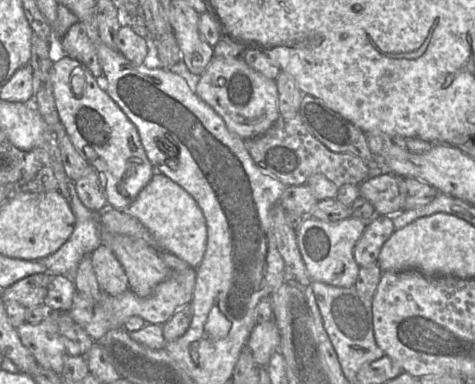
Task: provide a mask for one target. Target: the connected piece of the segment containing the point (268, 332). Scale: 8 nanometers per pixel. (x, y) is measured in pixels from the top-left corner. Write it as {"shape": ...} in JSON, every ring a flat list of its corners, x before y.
{"shape":[[273,319,255,325,252,329,246,347,249,347,254,361,260,367,266,367,273,353,278,351,280,333]]}

